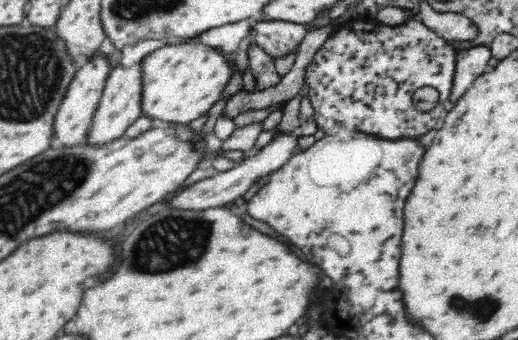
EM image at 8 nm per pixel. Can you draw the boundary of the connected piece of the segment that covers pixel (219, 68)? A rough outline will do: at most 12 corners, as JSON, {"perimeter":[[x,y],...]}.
{"perimeter":[[167,44],[141,61],[140,111],[188,126],[219,100],[221,49]]}

